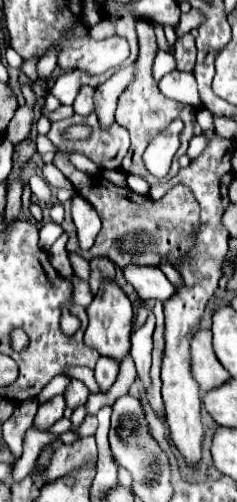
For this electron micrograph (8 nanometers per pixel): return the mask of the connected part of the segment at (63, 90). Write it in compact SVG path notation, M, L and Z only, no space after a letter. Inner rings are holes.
M113 70L101 74L101 76L89 76L85 72L67 72L67 74L61 74L53 86L53 94L63 102L63 104L73 104L75 100L75 94L79 92L81 86L91 86L91 88L97 88L99 84L103 84L109 76L113 74Z

